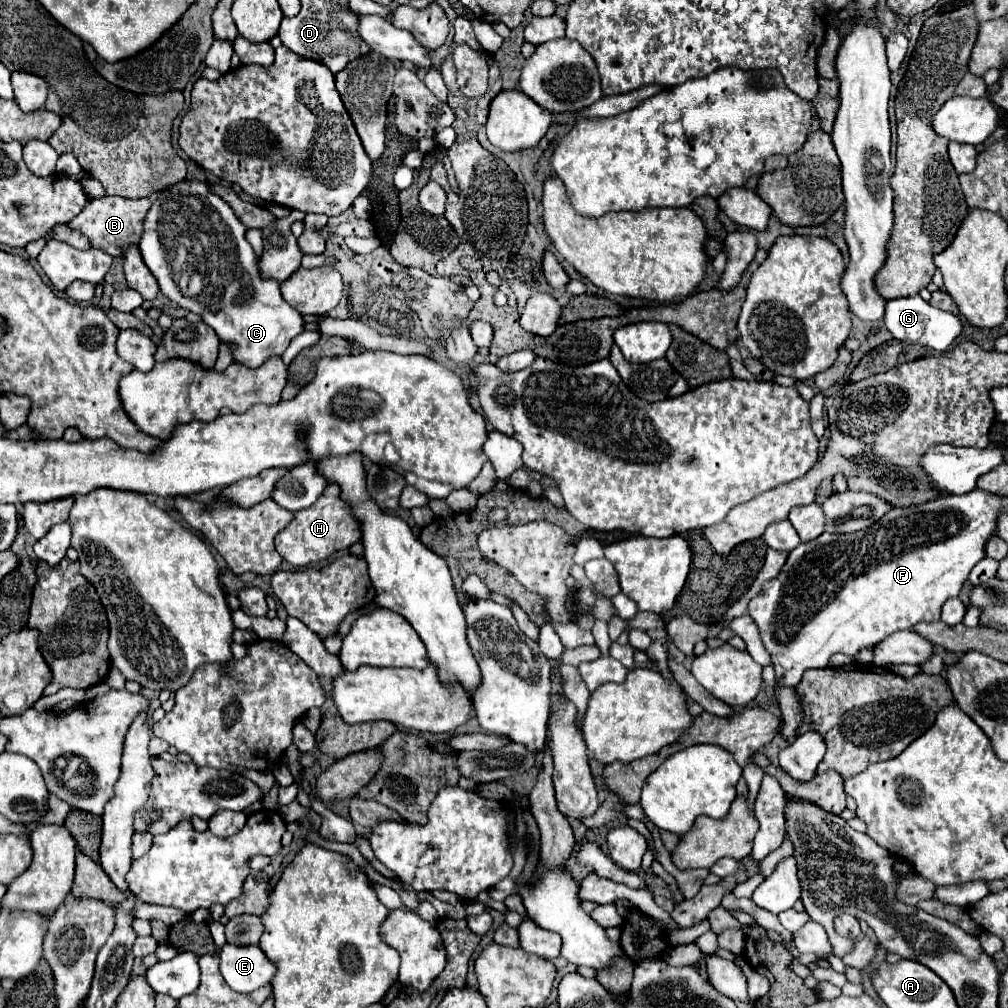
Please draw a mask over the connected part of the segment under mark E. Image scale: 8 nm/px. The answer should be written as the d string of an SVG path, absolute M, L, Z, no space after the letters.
M227 942L217 954L221 960L221 976L235 992L253 992L269 984L275 974L275 966L259 946L235 946Z

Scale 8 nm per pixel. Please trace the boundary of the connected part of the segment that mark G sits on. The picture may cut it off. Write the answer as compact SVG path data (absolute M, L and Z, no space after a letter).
M919 294L911 296L911 298L889 300L883 320L885 320L885 326L893 334L895 340L901 340L901 342L907 342L907 344L929 346L937 352L945 352L955 342L955 338L961 336L961 332L963 332L963 324L955 314L931 308L929 302L925 302Z

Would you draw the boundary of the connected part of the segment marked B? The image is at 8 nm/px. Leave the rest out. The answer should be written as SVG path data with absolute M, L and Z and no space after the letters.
M159 192L151 194L147 198L141 198L141 200L127 200L127 198L119 198L119 196L103 196L103 198L89 202L83 208L83 212L77 218L73 218L67 226L71 230L85 234L91 240L93 248L99 248L99 250L103 250L111 256L123 256L129 250L129 246L139 244L139 238L141 238L143 226L145 226L145 216L147 216L151 204L157 198L159 198Z

